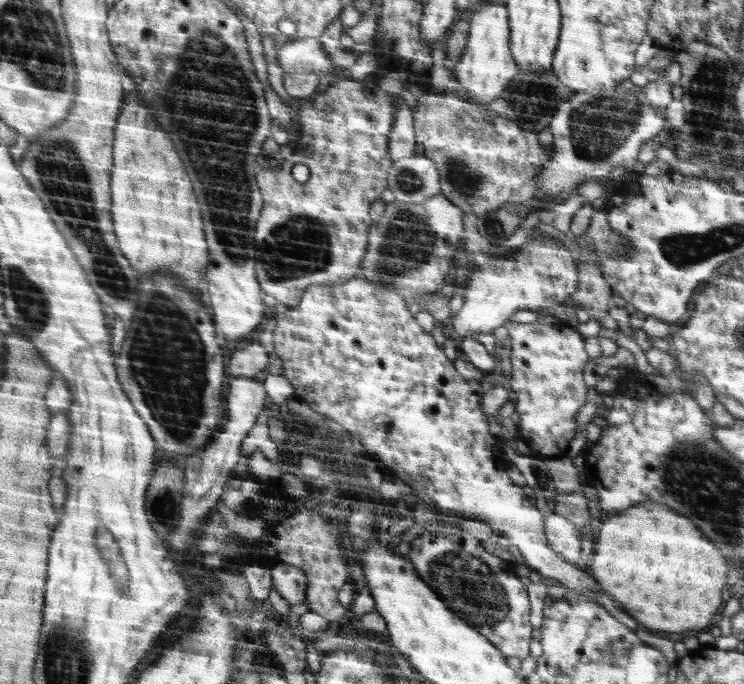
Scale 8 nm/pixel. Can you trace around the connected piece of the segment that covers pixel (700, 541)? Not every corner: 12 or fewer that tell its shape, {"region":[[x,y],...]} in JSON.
{"region":[[668,506],[603,517],[592,572],[646,628],[702,630],[728,562]]}

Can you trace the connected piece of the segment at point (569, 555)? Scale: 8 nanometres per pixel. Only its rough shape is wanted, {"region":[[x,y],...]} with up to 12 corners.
{"region":[[560,514],[546,518],[549,547],[569,563],[580,558],[580,532]]}

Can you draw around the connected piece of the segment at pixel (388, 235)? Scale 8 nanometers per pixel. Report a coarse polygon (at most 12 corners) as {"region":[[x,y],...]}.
{"region":[[442,194],[387,203],[357,275],[411,301],[444,288],[464,230]]}

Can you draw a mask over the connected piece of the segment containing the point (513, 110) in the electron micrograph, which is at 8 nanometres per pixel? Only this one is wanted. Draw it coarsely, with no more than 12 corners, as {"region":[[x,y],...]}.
{"region":[[552,68],[516,74],[485,106],[530,133],[574,92]]}

